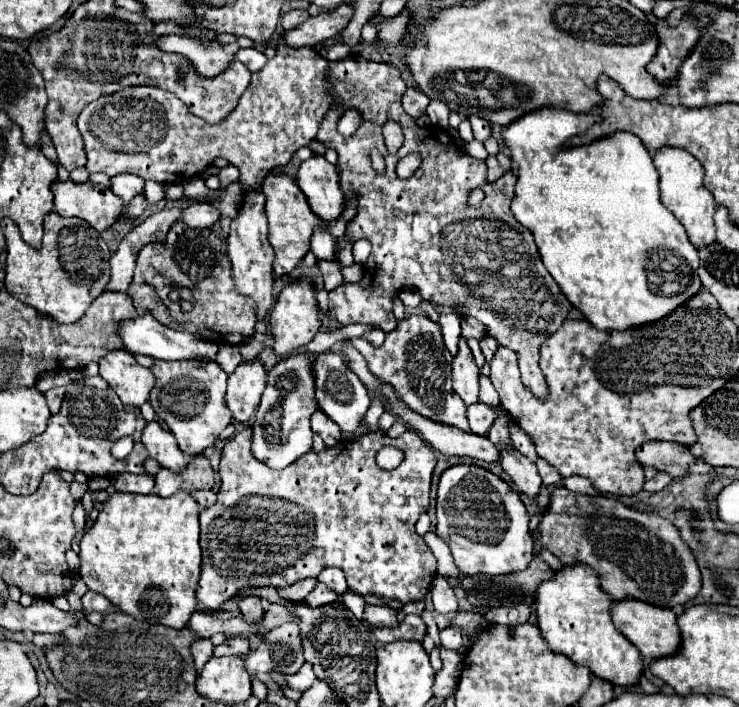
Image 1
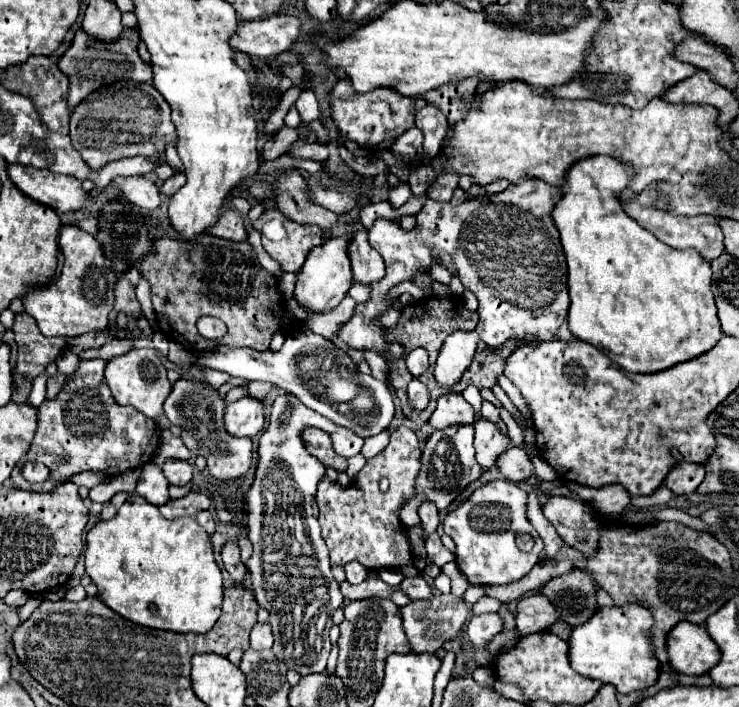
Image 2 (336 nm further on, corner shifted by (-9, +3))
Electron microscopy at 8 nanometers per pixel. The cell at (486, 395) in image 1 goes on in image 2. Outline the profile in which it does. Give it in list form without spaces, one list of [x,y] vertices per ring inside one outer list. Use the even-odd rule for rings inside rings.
[[[488,401],[482,403],[482,417],[484,417],[486,421],[494,423],[494,425],[498,427],[498,431],[500,431],[502,435],[506,435],[506,425],[504,425],[504,421],[500,419],[500,413],[498,413],[498,409],[496,409],[492,403],[488,403]]]

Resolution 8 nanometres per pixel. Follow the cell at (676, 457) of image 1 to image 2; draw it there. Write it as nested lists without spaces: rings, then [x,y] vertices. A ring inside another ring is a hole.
[[[674,453],[674,457],[677,460],[676,467],[668,473],[664,485],[676,495],[689,495],[696,492],[706,475],[704,465],[688,463],[682,459],[680,453]]]

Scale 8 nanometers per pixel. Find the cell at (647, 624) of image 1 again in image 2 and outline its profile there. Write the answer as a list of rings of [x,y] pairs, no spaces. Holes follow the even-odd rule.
[[[678,623],[668,633],[668,657],[676,673],[698,677],[720,661],[720,649],[704,627]]]

